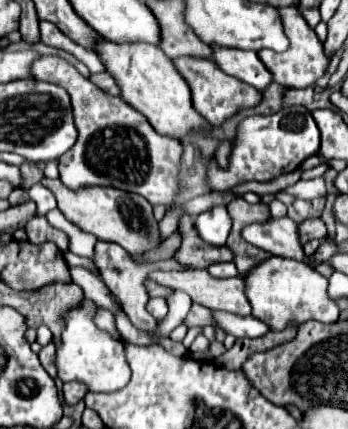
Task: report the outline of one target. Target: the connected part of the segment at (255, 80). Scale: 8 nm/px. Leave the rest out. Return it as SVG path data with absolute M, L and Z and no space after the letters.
M210 44L210 48L212 48L212 56L216 58L214 62L222 72L254 86L260 92L272 82L272 74L260 62L256 52L252 52L252 50L232 50L232 48L214 46L214 44Z

